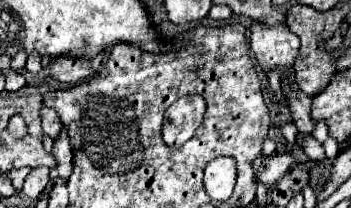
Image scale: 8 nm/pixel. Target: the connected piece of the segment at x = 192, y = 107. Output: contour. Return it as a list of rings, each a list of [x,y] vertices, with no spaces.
[[[187,95],[169,105],[163,121],[163,141],[173,147],[181,147],[199,129],[205,117],[205,99],[197,95]]]

